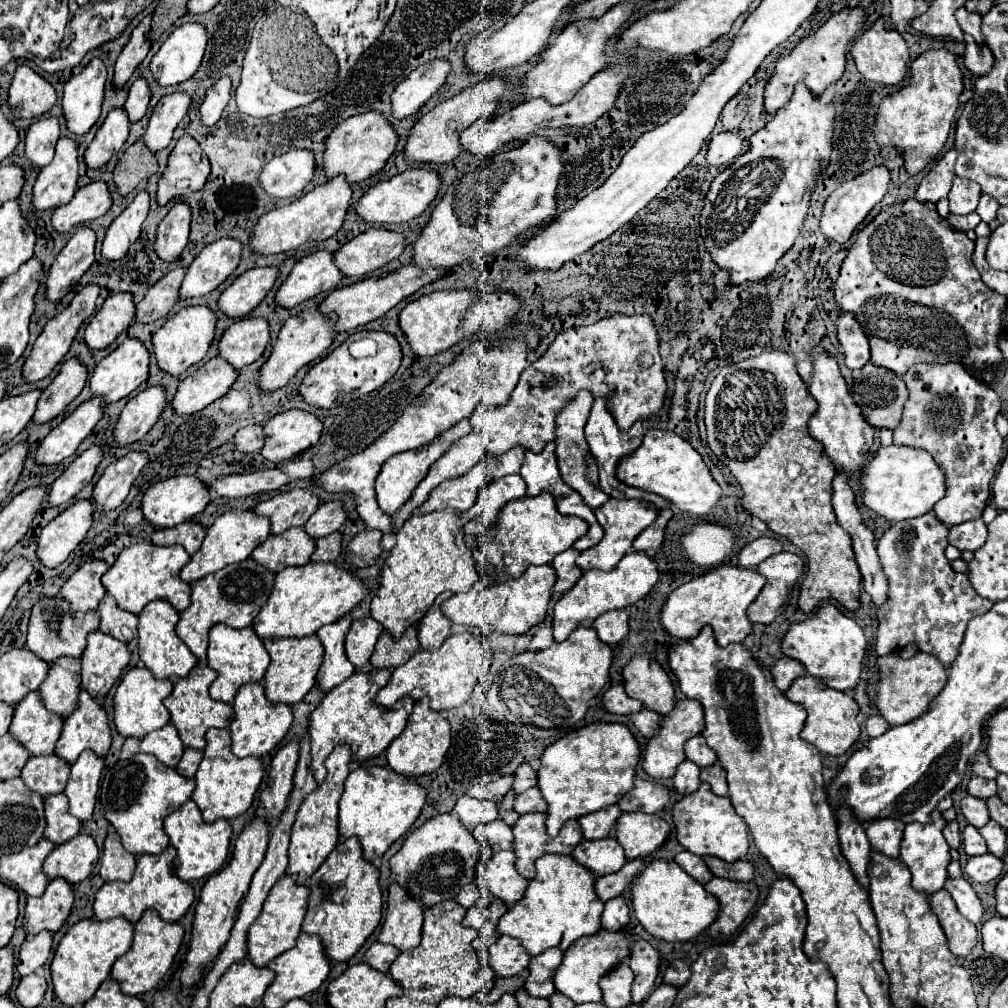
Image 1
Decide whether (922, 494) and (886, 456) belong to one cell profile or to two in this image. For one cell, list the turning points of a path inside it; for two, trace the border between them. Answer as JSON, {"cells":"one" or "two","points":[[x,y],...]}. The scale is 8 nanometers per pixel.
{"cells":"one","points":[[906,472]]}

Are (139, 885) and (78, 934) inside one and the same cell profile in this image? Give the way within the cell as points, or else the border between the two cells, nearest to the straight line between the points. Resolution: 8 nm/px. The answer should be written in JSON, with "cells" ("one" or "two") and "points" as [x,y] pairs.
{"cells":"two","points":[[93,919],[99,921],[108,921],[114,918],[123,917],[124,920],[130,921],[134,924]]}

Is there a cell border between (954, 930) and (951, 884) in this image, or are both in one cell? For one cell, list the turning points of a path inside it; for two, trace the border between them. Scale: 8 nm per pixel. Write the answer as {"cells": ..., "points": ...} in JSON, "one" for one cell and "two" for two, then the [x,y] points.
{"cells":"two","points":[[944,888],[948,891],[948,896],[952,897],[959,913],[975,924]]}

